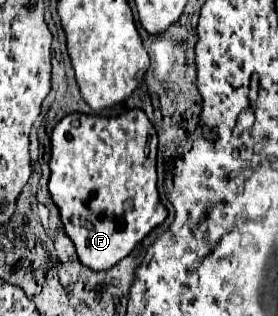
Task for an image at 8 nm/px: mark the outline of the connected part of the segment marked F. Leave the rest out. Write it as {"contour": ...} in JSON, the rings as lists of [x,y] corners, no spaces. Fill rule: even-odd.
{"contour":[[[131,109],[117,119],[71,113],[51,133],[49,191],[61,211],[65,233],[75,243],[79,261],[91,271],[109,271],[125,259],[135,245],[167,219],[167,209],[157,191],[157,133],[141,109]]]}

